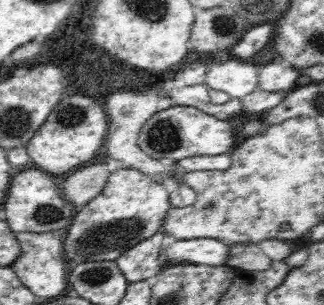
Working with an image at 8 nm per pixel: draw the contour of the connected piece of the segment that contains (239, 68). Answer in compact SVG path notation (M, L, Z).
M233 58L227 62L209 62L204 67L205 86L225 92L231 99L242 99L258 89L259 68L249 62Z

